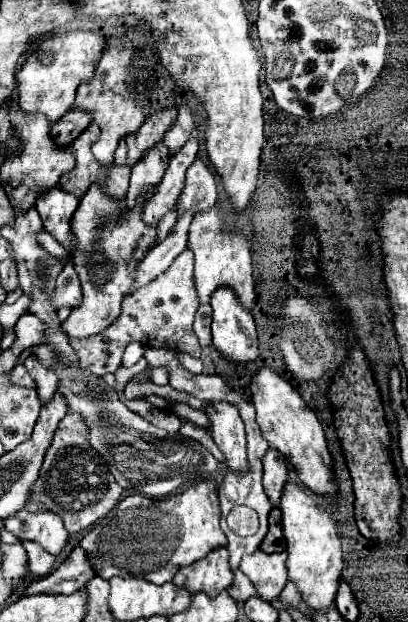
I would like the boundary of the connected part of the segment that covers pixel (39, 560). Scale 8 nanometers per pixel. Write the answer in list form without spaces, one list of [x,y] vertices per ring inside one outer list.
[[[23,541],[23,547],[25,547],[25,551],[29,553],[31,573],[33,573],[35,577],[45,577],[45,575],[49,575],[51,569],[53,569],[55,557],[49,555],[43,547],[39,547],[37,543],[31,543],[31,541]]]

